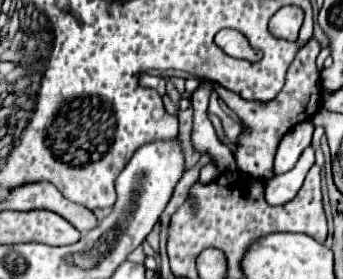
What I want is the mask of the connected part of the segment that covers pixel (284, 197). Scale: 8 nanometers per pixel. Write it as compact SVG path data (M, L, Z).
M308 146L302 152L298 164L290 172L274 176L266 182L266 202L274 206L274 204L284 204L284 202L292 200L298 194L306 172L312 166L314 166L314 150L312 150L312 146Z

